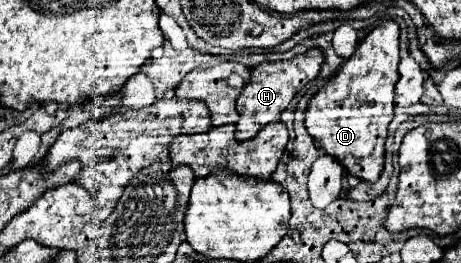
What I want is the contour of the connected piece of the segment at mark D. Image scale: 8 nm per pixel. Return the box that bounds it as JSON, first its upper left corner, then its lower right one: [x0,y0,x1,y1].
[305,20,399,182]

